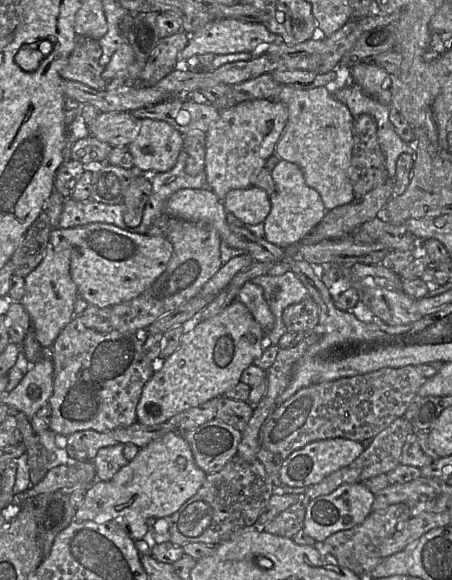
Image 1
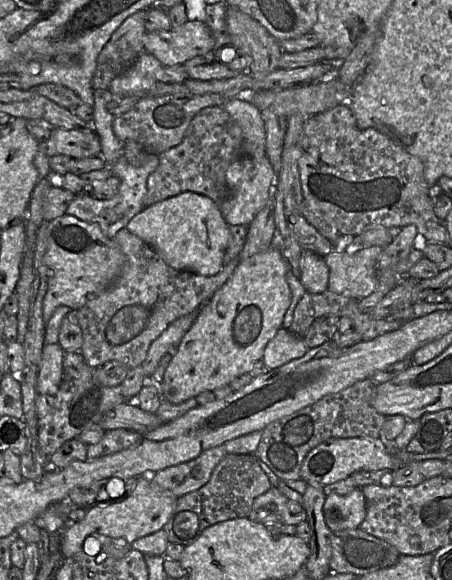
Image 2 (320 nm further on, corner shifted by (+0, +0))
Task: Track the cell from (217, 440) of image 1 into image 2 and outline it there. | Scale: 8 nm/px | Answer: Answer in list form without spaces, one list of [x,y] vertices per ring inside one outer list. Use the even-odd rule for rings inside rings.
[[[224,444],[203,451],[196,458],[167,467],[151,475],[159,487],[181,497],[205,485],[216,465],[227,454]]]

